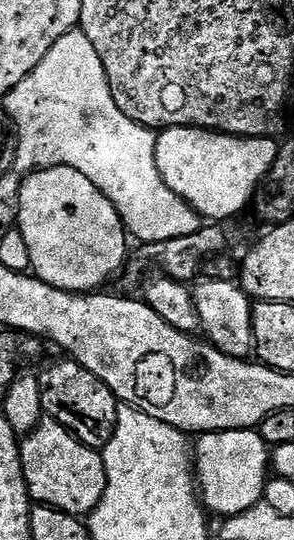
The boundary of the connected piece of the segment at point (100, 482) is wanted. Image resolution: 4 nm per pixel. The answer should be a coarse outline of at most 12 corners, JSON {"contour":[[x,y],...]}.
{"contour":[[50,417],[22,440],[27,493],[90,516],[102,454]]}

